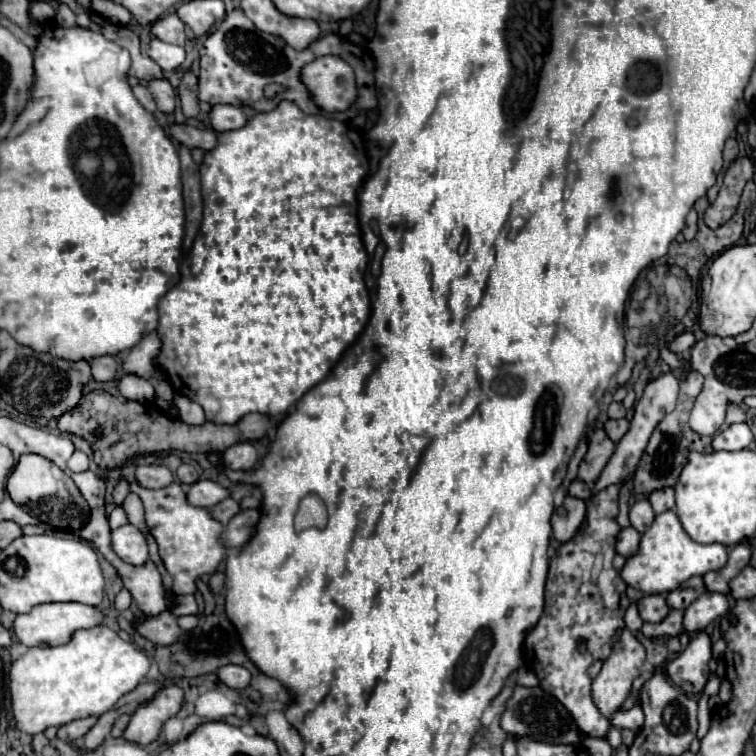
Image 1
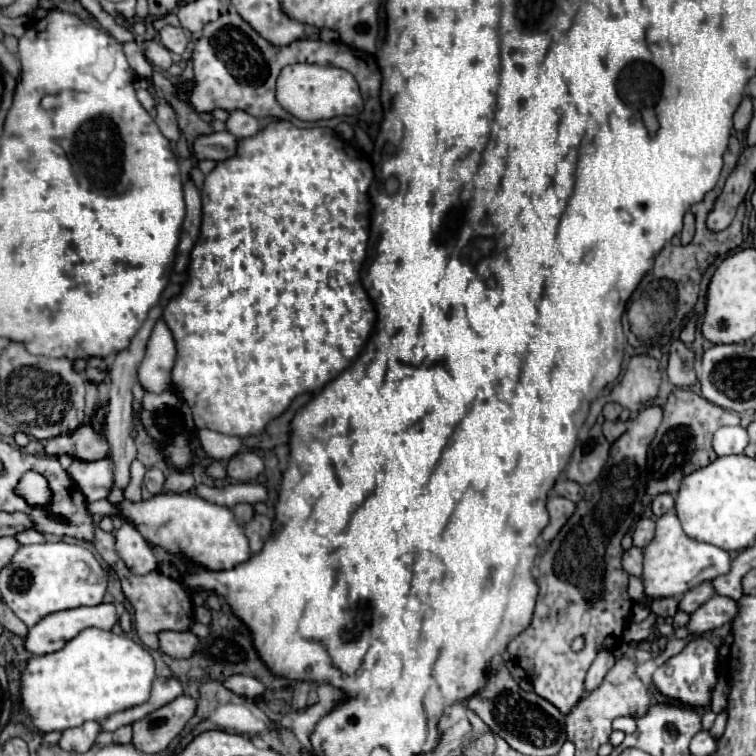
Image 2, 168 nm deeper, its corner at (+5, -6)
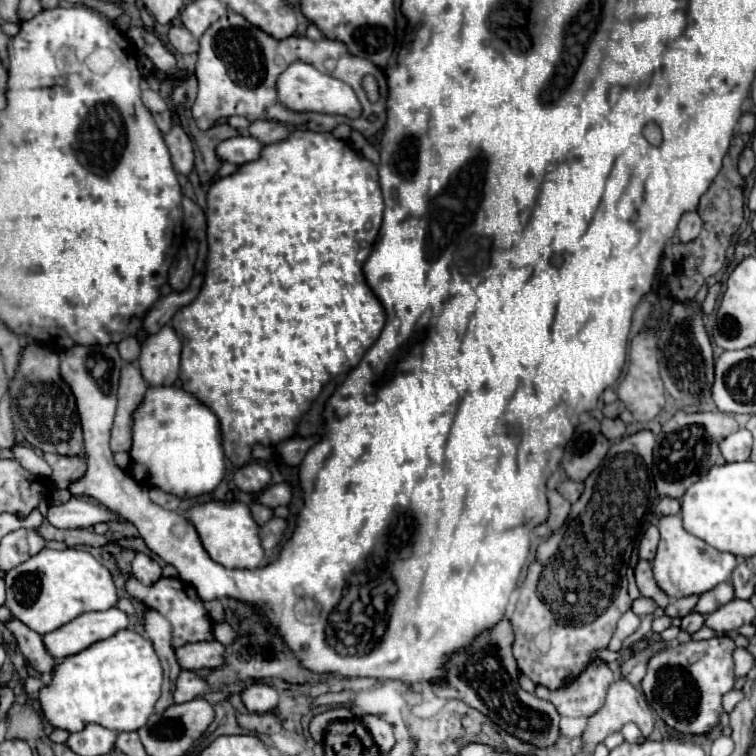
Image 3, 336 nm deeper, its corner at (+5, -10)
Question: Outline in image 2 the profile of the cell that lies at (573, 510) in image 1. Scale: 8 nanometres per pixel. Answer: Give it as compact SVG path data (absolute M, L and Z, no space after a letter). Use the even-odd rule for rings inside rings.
M550 496L548 498L548 512L550 512L550 522L548 526L542 530L542 538L546 542L550 542L558 532L560 528L566 524L566 520L574 514L574 502L572 500L566 500L562 496Z

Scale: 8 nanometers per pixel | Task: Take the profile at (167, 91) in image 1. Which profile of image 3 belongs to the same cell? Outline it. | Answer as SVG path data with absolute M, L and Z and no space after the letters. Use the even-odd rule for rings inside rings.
M172 122L172 130L164 136L164 142L170 150L174 170L180 174L188 174L194 168L194 152L188 134L182 130L180 122Z

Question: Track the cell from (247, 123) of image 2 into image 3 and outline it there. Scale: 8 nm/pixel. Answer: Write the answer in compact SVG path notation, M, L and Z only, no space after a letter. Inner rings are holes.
M254 120L248 126L248 132L252 138L256 138L262 144L272 144L278 140L284 140L288 134L288 128L284 124L278 122L270 122L270 120Z

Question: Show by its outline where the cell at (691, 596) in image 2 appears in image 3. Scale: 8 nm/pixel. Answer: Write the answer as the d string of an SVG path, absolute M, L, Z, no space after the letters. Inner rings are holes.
M722 582L722 584L714 586L712 590L708 590L708 592L704 592L704 594L700 596L698 604L694 606L694 612L698 612L698 614L706 616L706 614L714 612L716 608L720 608L722 604L730 602L732 598L734 598L734 590L730 588L730 584L728 584L728 582Z

